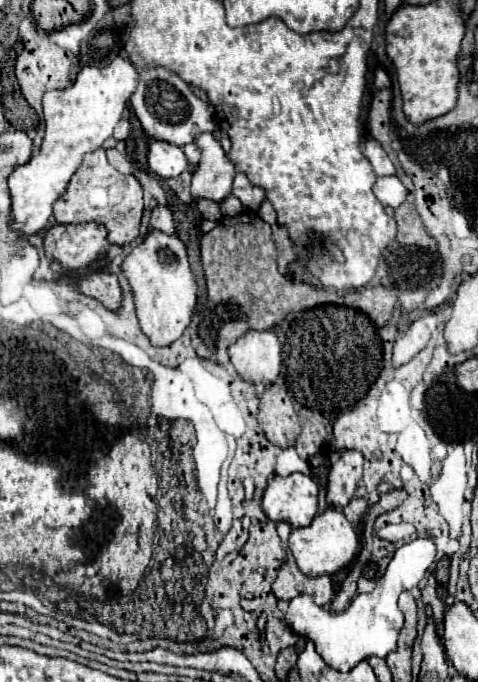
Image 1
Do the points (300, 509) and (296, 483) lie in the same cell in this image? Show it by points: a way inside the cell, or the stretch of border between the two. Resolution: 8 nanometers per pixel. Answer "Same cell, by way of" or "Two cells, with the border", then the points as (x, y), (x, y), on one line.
Same cell, by way of (296, 496)

